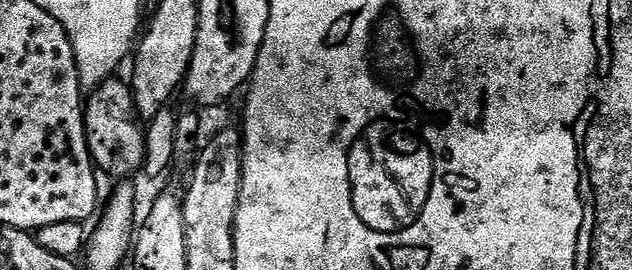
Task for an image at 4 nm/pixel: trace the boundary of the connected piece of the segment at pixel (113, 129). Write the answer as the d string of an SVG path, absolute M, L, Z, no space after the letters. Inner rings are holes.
M117 80L102 82L89 94L84 105L86 138L90 157L103 174L106 172L114 177L122 177L118 179L130 179L133 173L141 174L146 164L147 130L138 116L133 88L127 82L125 85L124 82Z

